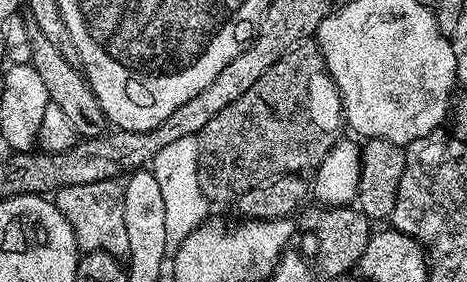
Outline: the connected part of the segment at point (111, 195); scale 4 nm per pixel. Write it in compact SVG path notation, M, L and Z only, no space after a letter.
M118 180L81 183L73 187L58 189L53 194L53 200L57 211L61 211L69 227L73 227L75 242L83 253L92 253L100 249L114 257L126 258L129 251L129 238L125 232L123 185Z

